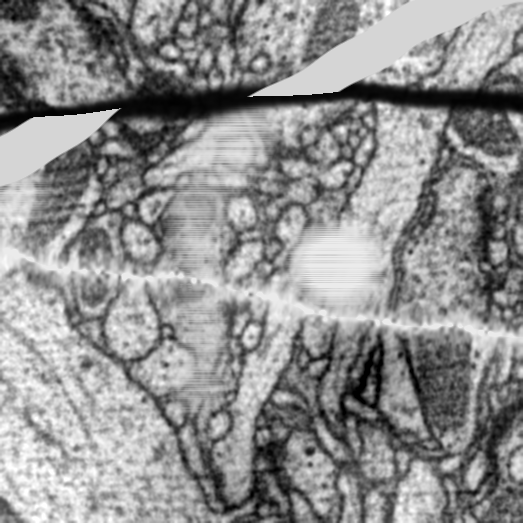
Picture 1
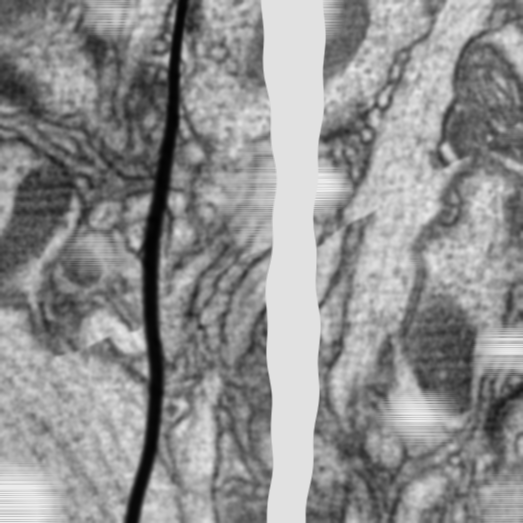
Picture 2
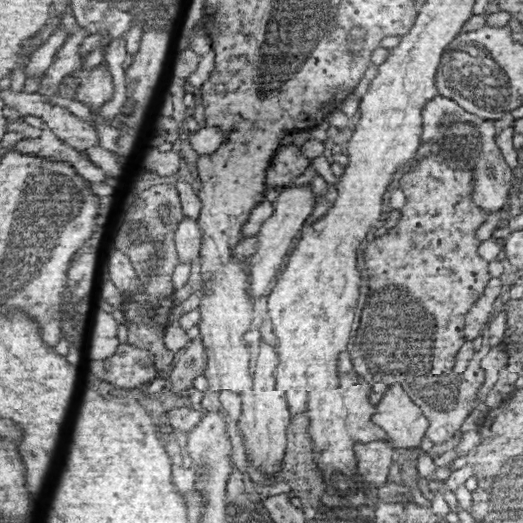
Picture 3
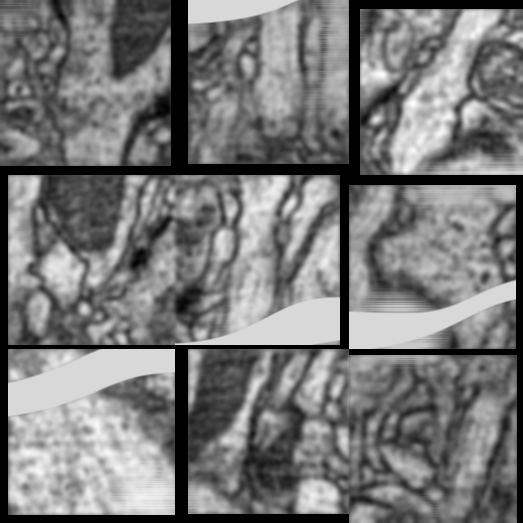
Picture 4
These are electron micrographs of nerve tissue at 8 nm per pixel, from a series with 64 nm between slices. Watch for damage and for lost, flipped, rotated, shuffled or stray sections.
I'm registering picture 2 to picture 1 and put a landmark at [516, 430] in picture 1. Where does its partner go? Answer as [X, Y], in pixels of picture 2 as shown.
[521, 415]

